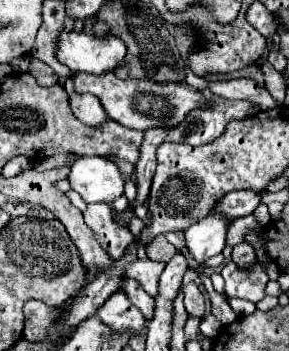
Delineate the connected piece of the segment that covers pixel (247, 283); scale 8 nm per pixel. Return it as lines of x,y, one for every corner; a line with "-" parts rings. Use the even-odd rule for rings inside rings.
230,261
222,269
222,277
226,281
226,295
230,299
240,297
240,299
248,299
248,301
256,303
264,297
264,287
268,283
268,275
260,263
254,265
250,271
242,271
238,265
234,265

